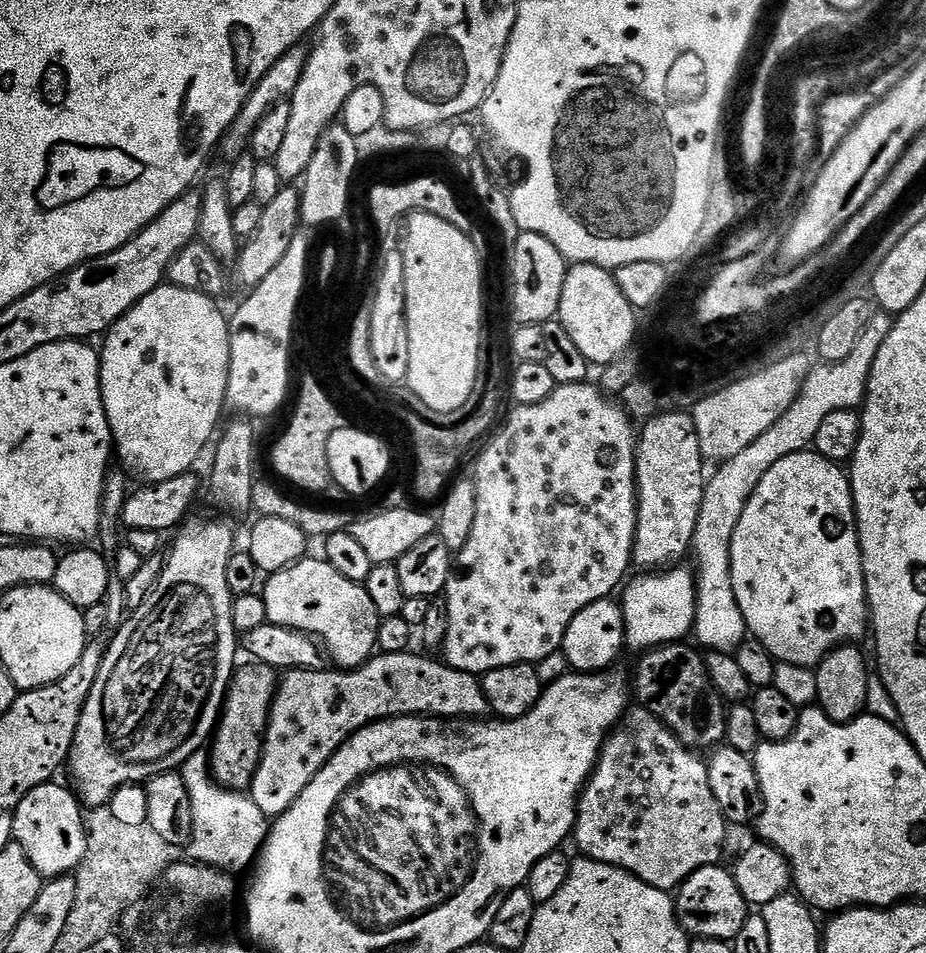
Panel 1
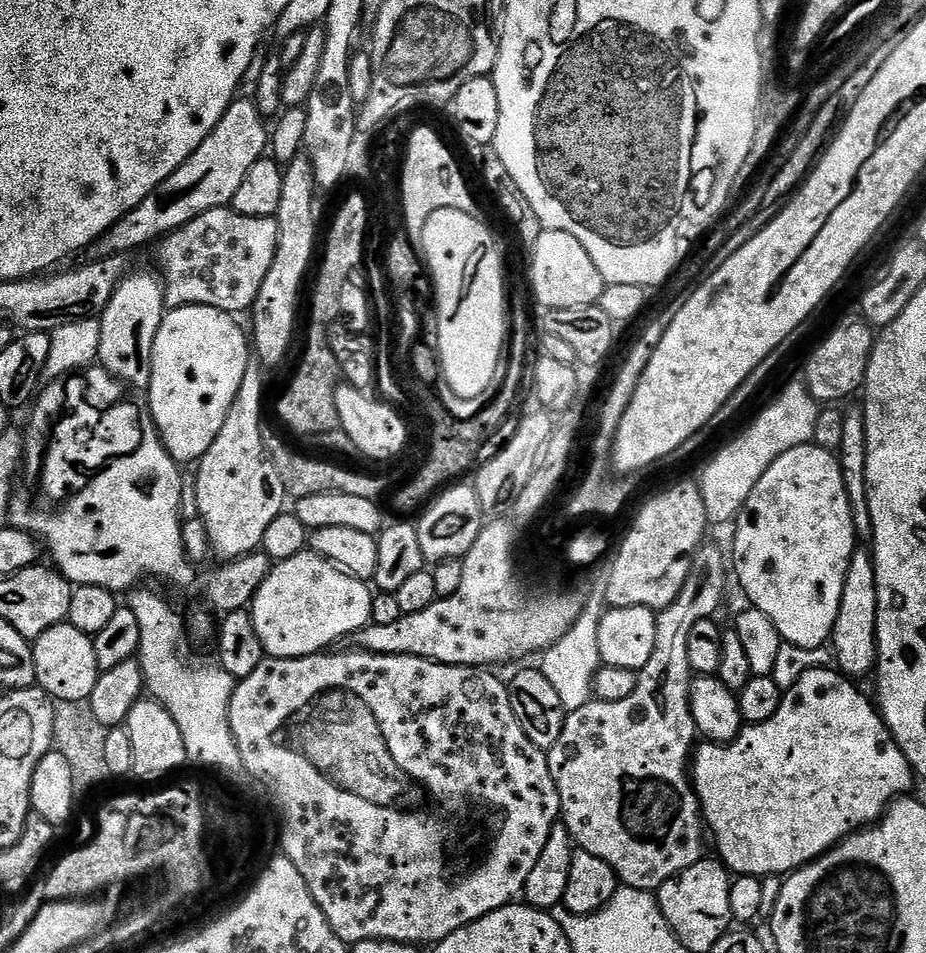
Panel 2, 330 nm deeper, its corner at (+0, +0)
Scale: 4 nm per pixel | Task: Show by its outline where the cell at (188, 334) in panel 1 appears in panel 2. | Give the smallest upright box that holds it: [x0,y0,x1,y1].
[146,306,250,466]

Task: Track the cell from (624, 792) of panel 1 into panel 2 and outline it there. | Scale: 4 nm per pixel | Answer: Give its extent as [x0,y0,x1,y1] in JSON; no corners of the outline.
[546,542,730,893]

